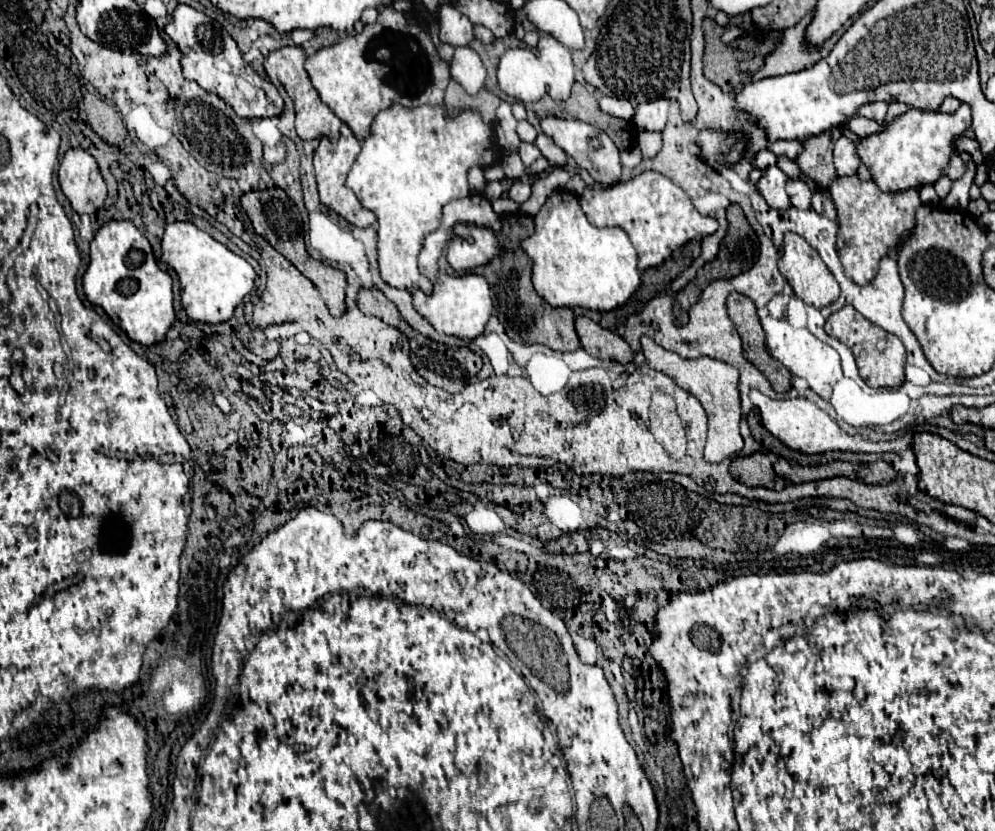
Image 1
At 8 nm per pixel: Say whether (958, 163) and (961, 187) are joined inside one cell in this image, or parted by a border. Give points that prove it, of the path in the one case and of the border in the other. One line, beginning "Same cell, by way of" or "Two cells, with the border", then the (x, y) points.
Two cells, with the border (953, 181), (957, 181), (959, 180), (959, 178), (964, 177), (966, 171), (968, 170), (968, 162)

